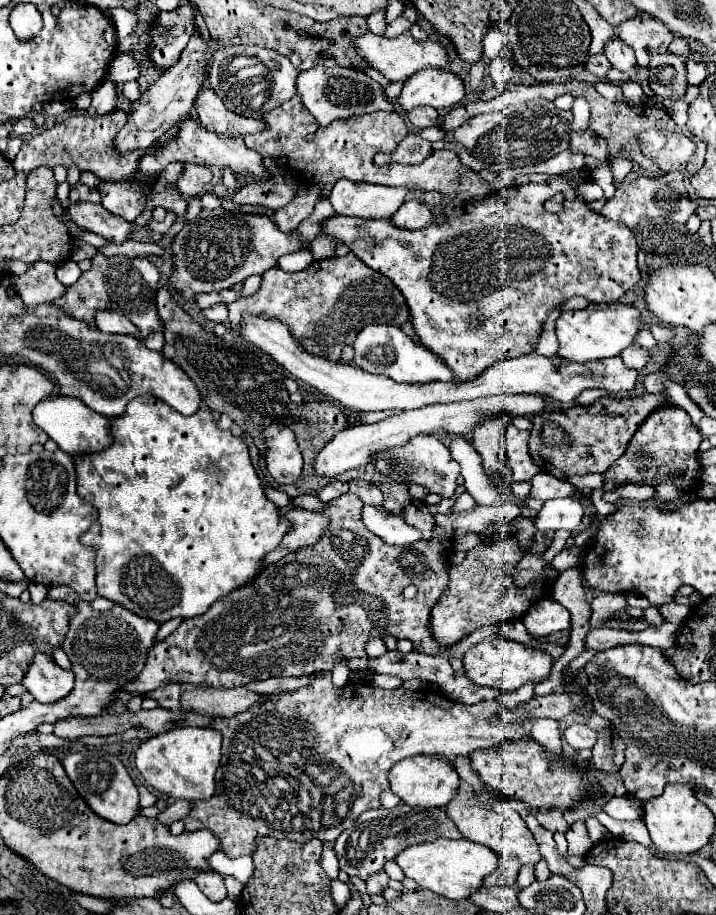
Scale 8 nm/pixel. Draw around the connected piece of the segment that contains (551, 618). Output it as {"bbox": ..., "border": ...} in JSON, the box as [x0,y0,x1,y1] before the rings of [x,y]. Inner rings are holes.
{"bbox":[522,596,570,636],"border":[[[544,596],[542,600],[538,600],[536,604],[528,608],[522,622],[526,622],[526,628],[530,634],[548,636],[550,632],[560,632],[570,628],[570,612],[562,604],[558,604],[554,598]]]}

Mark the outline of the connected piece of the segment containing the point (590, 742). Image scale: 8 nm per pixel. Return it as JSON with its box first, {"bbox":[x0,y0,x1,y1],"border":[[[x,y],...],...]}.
{"bbox":[564,724,598,750],"border":[[[572,724],[566,728],[564,732],[564,740],[574,748],[574,750],[582,750],[582,748],[592,748],[596,742],[598,734],[596,730],[592,730],[586,724]]]}

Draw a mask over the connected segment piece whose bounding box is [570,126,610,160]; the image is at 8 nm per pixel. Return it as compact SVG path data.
M588 126L586 132L582 132L582 134L572 134L570 144L572 144L572 148L590 154L590 156L594 156L596 160L608 160L608 156L610 156L606 140L600 138L596 132L592 132L590 126Z

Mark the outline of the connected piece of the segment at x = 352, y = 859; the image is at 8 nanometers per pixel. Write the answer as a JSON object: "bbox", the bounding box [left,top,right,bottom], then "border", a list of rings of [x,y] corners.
{"bbox":[336,804,464,878],"border":[[[398,804],[392,810],[386,808],[376,808],[370,812],[362,812],[360,818],[354,822],[352,828],[344,830],[336,844],[336,856],[340,860],[340,868],[348,874],[348,876],[360,876],[360,878],[368,878],[370,874],[382,870],[384,862],[394,858],[400,850],[404,850],[406,846],[412,844],[420,844],[420,842],[430,842],[436,838],[464,838],[460,834],[460,830],[456,828],[456,824],[446,816],[446,812],[442,808],[412,808],[406,804]]]}

